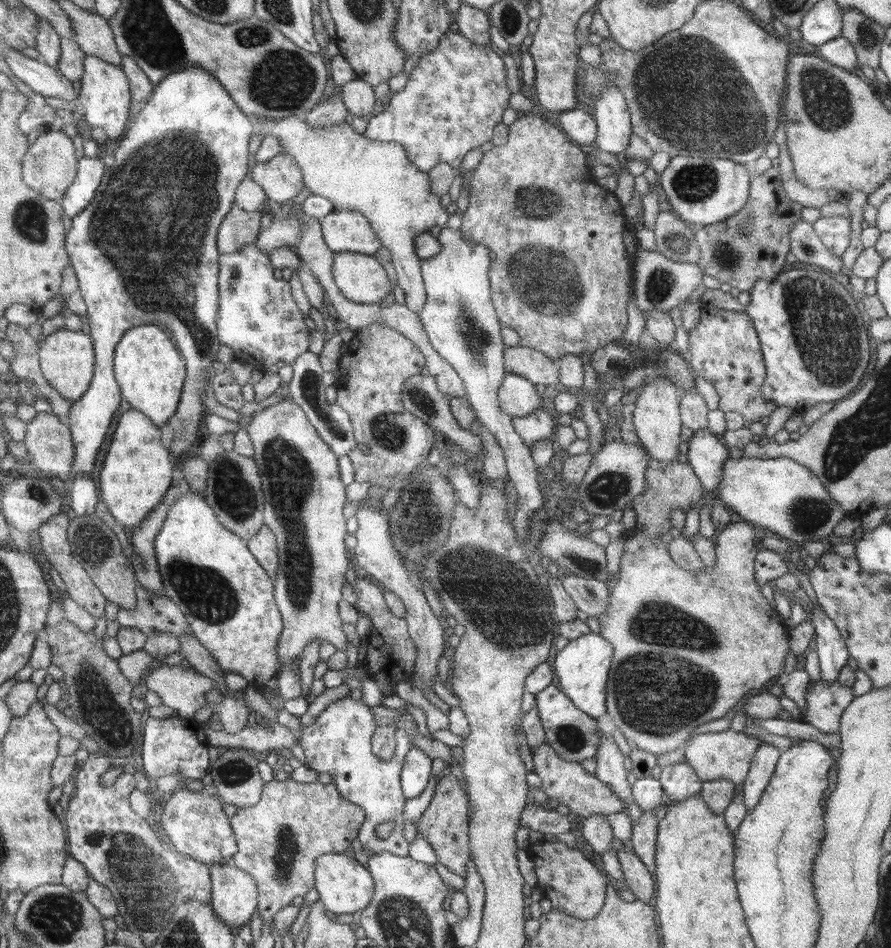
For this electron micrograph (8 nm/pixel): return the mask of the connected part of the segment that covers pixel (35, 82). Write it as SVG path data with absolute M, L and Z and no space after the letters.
M7 48L5 52L6 55L2 55L2 58L6 59L10 72L36 93L45 97L78 100L73 82L67 80L57 68L48 66L40 59L26 58L16 49Z

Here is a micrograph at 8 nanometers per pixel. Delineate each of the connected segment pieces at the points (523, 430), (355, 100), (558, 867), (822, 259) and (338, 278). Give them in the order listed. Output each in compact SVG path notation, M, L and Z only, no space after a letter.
M536 409L533 413L511 418L514 430L529 448L538 441L550 440L554 432L554 420L545 409Z
M359 79L346 82L342 86L341 97L348 114L363 118L373 114L376 99L374 98L373 87L370 84Z
M542 840L527 849L534 863L537 886L554 909L579 919L594 918L605 903L606 877L596 869L589 855L558 840Z
M798 221L790 229L790 250L797 261L805 262L823 272L842 273L845 268L841 257L834 256L806 221Z
M336 252L332 274L336 288L352 302L376 305L390 296L390 279L373 256Z

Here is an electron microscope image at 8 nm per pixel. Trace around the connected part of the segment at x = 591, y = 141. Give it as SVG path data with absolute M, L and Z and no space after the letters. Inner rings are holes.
M586 109L565 110L558 113L557 125L568 138L583 148L593 148L597 140L597 122Z

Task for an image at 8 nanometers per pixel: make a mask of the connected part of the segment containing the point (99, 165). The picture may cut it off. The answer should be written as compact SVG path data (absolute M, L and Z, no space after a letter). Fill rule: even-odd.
M80 158L76 178L60 200L66 216L74 218L90 204L108 166L107 161L97 158Z

